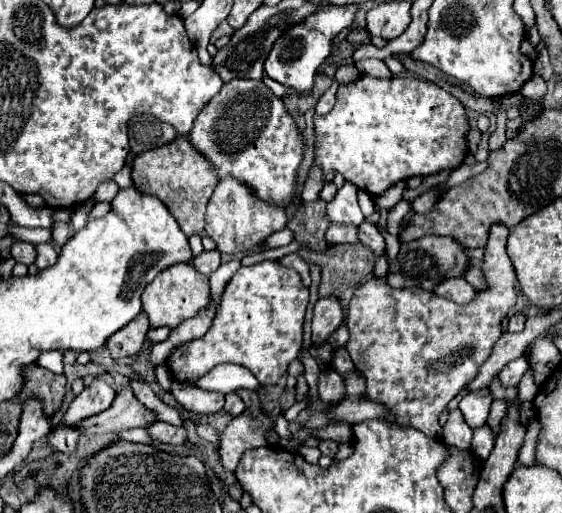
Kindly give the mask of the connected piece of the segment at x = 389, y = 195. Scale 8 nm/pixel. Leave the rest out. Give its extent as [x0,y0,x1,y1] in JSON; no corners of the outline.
[376,183,404,211]

